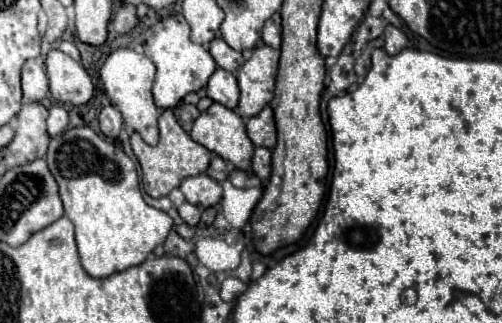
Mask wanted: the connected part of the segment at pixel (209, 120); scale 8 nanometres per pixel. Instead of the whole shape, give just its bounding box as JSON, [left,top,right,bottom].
[190,103,254,169]

